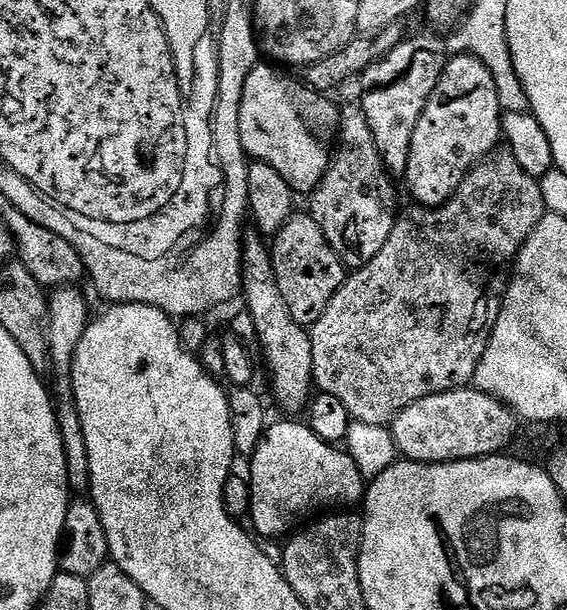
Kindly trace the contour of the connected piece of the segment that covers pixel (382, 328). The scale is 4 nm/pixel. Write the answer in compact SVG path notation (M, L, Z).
M496 149L488 157L484 157L479 163L471 169L464 177L464 181L458 187L458 192L454 194L448 202L443 203L441 207L424 207L421 205L411 206L411 211L406 211L397 216L394 220L394 228L388 237L388 241L384 241L384 249L380 249L380 253L376 253L376 257L372 257L372 261L368 261L368 265L357 268L353 273L347 274L346 282L336 293L336 297L332 297L332 301L328 305L328 309L324 309L324 313L320 317L320 321L316 321L313 327L309 328L310 340L312 341L312 365L314 366L314 382L317 390L323 395L331 395L332 397L340 397L340 401L344 401L350 408L353 418L359 423L367 423L368 425L380 425L381 427L393 424L394 418L404 410L408 405L412 405L416 401L420 401L429 395L439 395L445 391L455 391L462 385L469 384L473 380L476 369L480 365L480 357L484 357L484 349L490 340L492 329L496 325L496 317L502 308L502 299L506 296L506 288L510 282L514 260L518 257L518 250L521 249L528 241L528 237L532 233L532 229L536 229L536 225L540 225L542 218L548 214L544 197L541 196L541 185L537 178L529 176L528 173L520 167L516 157L509 149Z

